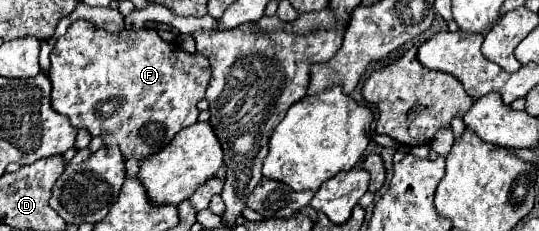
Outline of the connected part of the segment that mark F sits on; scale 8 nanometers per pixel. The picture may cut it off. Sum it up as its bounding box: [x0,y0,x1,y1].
[48,21,210,159]

